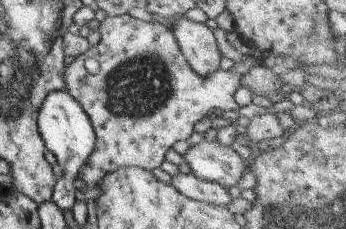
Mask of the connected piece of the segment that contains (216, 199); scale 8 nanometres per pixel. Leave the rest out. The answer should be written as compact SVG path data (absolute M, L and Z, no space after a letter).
M191 173L171 177L171 186L188 199L226 208L232 200L228 190L214 182L198 179Z

